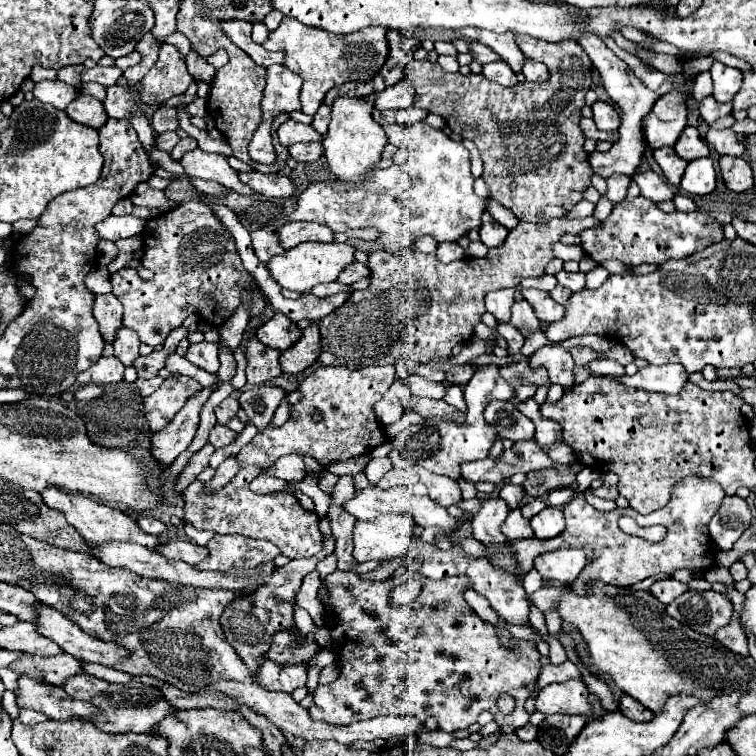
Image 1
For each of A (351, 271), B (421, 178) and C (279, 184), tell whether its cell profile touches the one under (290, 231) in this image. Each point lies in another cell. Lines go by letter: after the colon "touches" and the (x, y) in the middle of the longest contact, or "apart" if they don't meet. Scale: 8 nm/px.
A: apart
B: touches (301, 221)
C: apart

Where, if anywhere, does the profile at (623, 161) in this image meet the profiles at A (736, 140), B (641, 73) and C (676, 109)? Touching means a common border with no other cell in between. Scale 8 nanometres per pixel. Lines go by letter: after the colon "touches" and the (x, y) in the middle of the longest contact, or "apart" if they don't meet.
A: apart
B: touches (631, 69)
C: touches (648, 113)

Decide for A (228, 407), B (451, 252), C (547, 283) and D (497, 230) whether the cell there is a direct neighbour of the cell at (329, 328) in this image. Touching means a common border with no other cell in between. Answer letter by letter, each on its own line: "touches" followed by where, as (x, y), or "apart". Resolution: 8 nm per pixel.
A: apart
B: touches (449, 262)
C: touches (530, 276)
D: touches (502, 243)

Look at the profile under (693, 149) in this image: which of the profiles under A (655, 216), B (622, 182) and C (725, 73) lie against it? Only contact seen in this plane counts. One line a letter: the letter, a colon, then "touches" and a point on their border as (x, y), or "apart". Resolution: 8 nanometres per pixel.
A: apart
B: apart
C: apart

